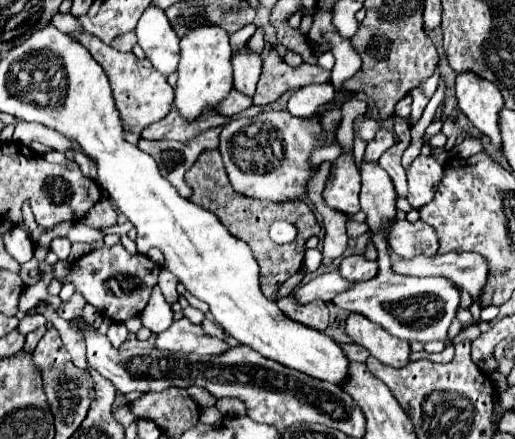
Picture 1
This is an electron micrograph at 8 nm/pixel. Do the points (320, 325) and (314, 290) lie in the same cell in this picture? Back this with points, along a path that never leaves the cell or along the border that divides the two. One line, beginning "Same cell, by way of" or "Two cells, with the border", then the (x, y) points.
Two cells, with the border (292, 294), (293, 301), (300, 304), (300, 306), (308, 306), (311, 303), (319, 302), (320, 300), (326, 302)

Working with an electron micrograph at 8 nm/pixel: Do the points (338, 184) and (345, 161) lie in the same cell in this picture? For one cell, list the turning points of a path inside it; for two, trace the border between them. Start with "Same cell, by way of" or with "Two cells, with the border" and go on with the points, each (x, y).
Same cell, by way of (343, 173)

